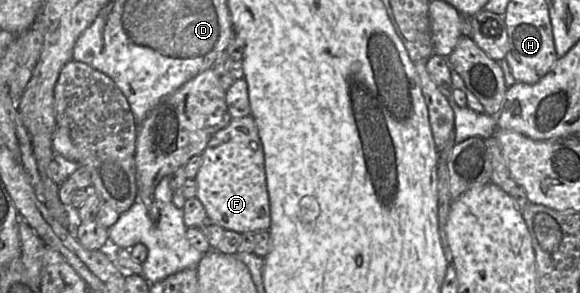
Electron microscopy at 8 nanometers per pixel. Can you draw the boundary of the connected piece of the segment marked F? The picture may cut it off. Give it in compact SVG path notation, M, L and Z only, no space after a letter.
M252 115L231 119L227 126L218 130L210 138L201 156L202 163L194 180L197 183L196 197L204 206L207 216L224 230L232 230L238 233L254 233L259 230L270 229L271 208L266 183L264 148Z

